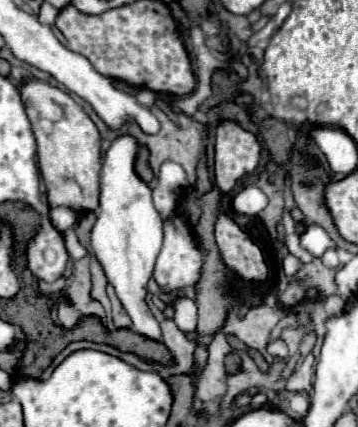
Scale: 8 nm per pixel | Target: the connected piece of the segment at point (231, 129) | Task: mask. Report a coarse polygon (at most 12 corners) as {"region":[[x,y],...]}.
{"region":[[234,120],[216,128],[216,188],[256,170],[262,146]]}

